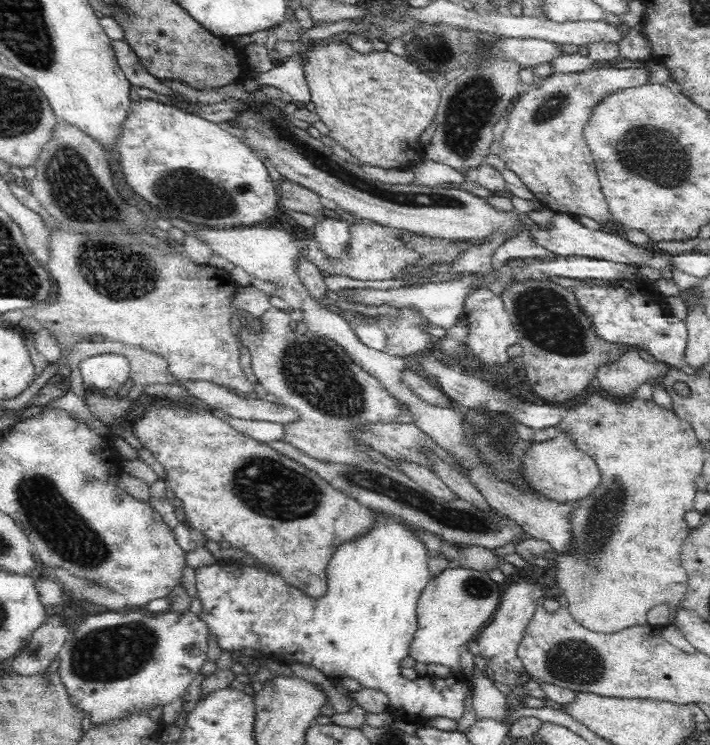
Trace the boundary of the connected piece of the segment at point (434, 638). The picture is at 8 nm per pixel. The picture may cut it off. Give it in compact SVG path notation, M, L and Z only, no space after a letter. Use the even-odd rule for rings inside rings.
M462 566L447 568L436 576L430 576L415 602L416 628L408 643L406 656L416 664L440 664L459 674L460 649L480 632L484 622L492 616L499 599L497 586L498 583L490 580L483 572Z

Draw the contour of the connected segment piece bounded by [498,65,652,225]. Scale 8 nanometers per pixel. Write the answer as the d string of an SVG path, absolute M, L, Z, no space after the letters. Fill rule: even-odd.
M645 66L618 69L614 67L593 69L590 72L574 74L554 74L546 77L536 89L519 96L514 102L507 118L506 129L502 134L498 157L505 162L506 168L515 174L518 181L530 190L543 208L552 213L568 216L585 216L600 225L612 221L606 200L601 192L591 150L586 144L583 128L590 109L606 94L614 89L637 87L652 82L652 72Z

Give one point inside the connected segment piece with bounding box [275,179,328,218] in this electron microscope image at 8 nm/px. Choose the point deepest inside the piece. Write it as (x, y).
(293, 197)

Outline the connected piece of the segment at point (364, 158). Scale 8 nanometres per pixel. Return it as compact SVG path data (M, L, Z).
M308 38L297 57L300 70L314 102L315 113L330 129L329 136L340 146L368 166L380 168L409 168L409 162L419 156L424 146L418 142L420 134L430 126L440 100L441 85L438 81L420 74L406 64L400 56L384 50L359 53L340 38Z

